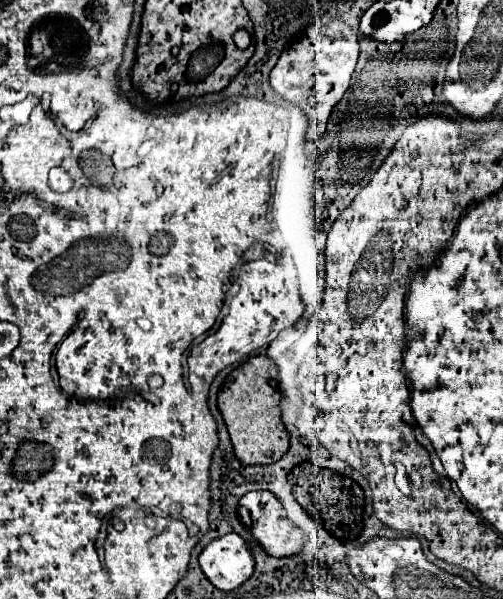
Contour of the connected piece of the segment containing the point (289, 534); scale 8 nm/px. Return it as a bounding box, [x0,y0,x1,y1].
[239,490,305,558]

